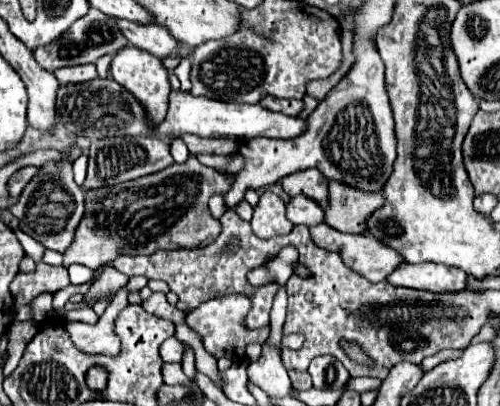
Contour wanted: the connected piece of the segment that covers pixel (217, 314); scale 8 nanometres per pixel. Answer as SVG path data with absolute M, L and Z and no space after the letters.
M239 294L213 298L187 314L187 326L203 338L203 346L213 358L227 356L233 362L239 362L245 358L245 348L249 344L263 344L269 334L269 328L261 328L255 332L245 330L245 326L241 326L241 318L245 316L245 310L249 310L249 298L241 298Z

